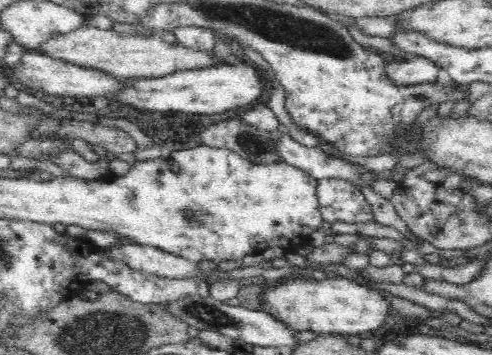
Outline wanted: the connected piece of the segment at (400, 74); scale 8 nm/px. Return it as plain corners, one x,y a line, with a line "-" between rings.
417,56
403,62
396,60
390,64
385,64
383,74
395,86
410,87
418,84
435,83
439,71
440,69
433,62

